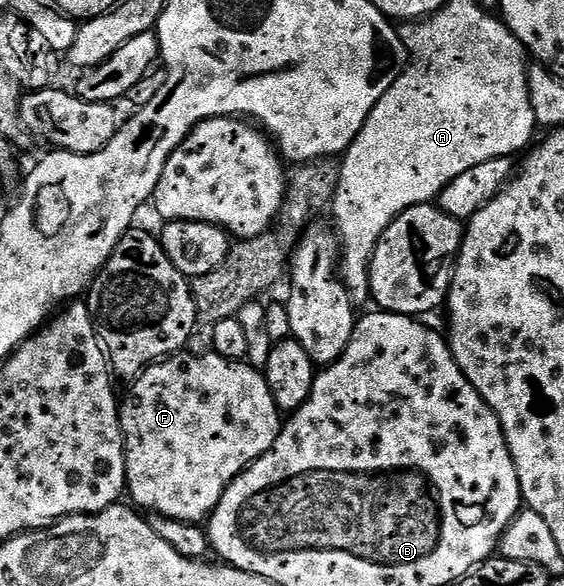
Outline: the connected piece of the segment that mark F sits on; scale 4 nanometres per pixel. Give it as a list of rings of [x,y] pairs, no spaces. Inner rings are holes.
[[[179,353],[162,360],[161,363],[155,363],[153,367],[149,367],[137,379],[133,380],[131,387],[134,388],[131,389],[130,396],[121,400],[120,418],[122,421],[122,437],[126,440],[126,486],[128,495],[134,498],[132,500],[133,506],[143,512],[150,511],[149,513],[154,515],[163,515],[165,519],[175,519],[180,523],[198,525],[209,520],[210,514],[216,509],[220,499],[224,497],[231,481],[237,475],[242,474],[247,467],[251,467],[261,455],[272,449],[276,437],[284,426],[284,415],[278,410],[276,401],[272,397],[272,389],[261,370],[255,369],[245,362],[233,363],[227,359],[221,359],[213,353],[207,353],[207,355],[190,354]]]

